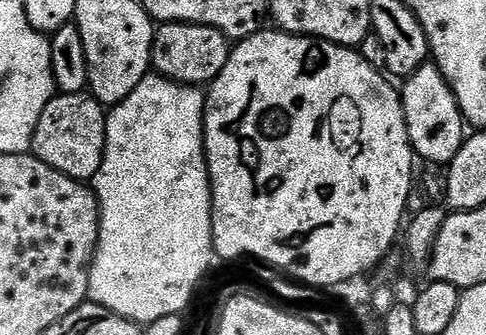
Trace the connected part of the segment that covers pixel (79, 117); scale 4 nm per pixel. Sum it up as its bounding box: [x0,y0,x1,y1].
[30,92,107,182]

